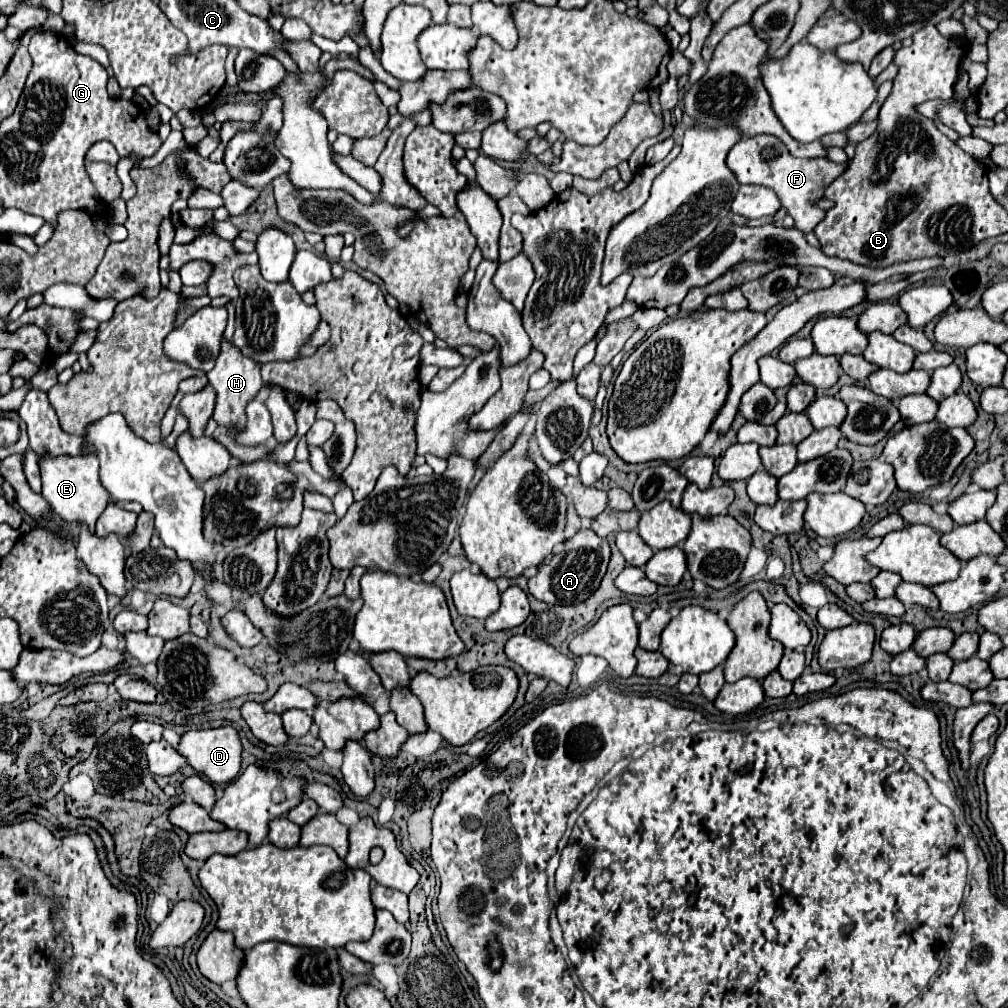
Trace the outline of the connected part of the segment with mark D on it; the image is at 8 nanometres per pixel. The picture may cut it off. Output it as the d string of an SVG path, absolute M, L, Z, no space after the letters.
M232 726L186 732L186 734L182 736L182 740L180 740L180 744L178 744L176 750L188 760L188 764L190 764L198 774L204 774L204 776L206 776L210 782L214 782L214 784L232 782L232 780L238 776L242 746L240 746L238 732L236 732Z

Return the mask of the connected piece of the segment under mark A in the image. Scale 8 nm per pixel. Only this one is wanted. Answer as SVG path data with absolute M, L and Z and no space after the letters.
M580 530L574 538L564 542L564 554L554 554L548 564L542 564L538 568L538 574L528 580L530 594L546 604L562 604L572 606L588 600L596 588L600 586L600 580L606 574L610 562L610 546L608 540L600 538L594 530Z

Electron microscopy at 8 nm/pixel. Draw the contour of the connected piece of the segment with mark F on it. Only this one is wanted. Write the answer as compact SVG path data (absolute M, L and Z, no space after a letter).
M754 136L744 138L738 142L730 154L728 154L728 168L736 174L740 184L760 184L772 188L786 212L794 218L796 228L802 232L812 232L816 224L824 218L824 210L816 206L818 200L822 200L824 190L830 186L830 182L842 174L846 164L834 164L828 158L794 158L784 142L780 142L776 136Z

